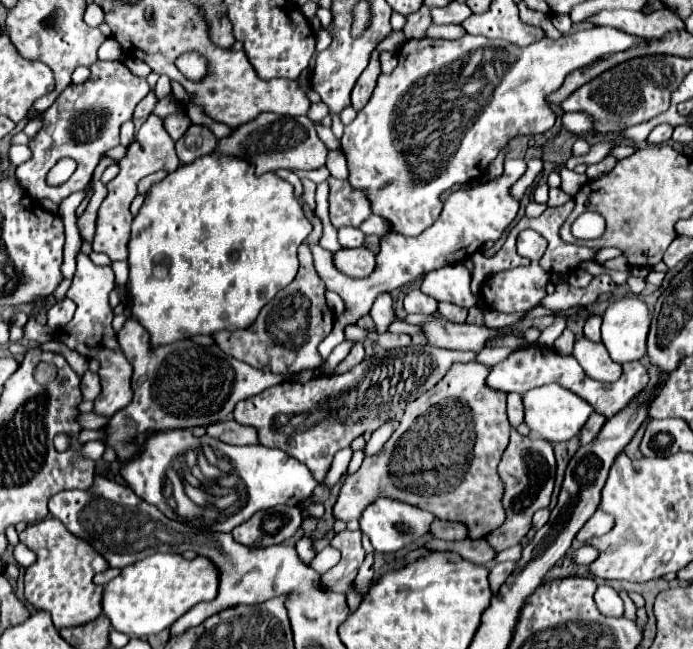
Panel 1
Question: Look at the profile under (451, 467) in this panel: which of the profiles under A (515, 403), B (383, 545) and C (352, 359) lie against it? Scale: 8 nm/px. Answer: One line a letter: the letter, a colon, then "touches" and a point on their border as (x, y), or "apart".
A: touches (506, 412)
B: touches (397, 500)
C: apart

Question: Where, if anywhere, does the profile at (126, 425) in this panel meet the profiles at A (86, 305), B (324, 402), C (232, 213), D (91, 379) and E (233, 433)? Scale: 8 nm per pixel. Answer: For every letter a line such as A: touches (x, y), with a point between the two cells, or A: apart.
A: touches (130, 377)
B: touches (260, 392)
C: touches (149, 336)
D: apart
E: touches (216, 422)

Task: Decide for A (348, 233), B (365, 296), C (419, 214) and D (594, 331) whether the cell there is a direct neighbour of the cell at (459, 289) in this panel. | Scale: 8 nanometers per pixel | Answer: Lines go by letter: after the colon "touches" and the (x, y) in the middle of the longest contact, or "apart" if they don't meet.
A: apart
B: touches (442, 266)
C: apart
D: apart

